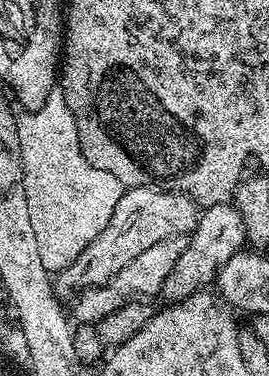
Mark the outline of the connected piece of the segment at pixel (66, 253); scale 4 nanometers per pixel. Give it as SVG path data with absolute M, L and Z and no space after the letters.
M61 90L51 92L44 106L17 117L17 155L21 161L21 191L25 193L37 245L48 270L66 268L108 226L124 185L108 170L96 170L84 158L78 141L76 118L68 110Z

